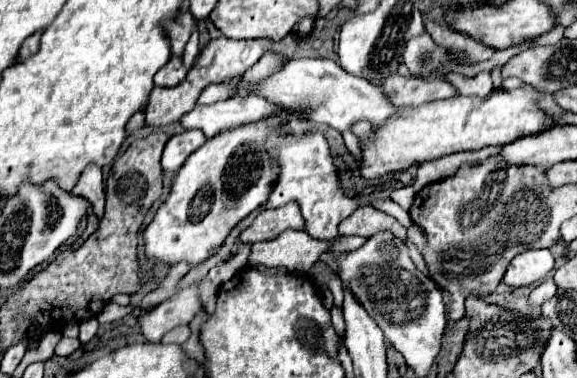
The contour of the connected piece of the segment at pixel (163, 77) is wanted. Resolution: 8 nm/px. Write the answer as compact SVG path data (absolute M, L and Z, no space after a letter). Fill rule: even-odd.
M172 56L170 62L156 72L154 84L164 86L164 88L172 88L172 86L178 86L184 78L186 78L186 70L182 68L182 60L178 56Z

